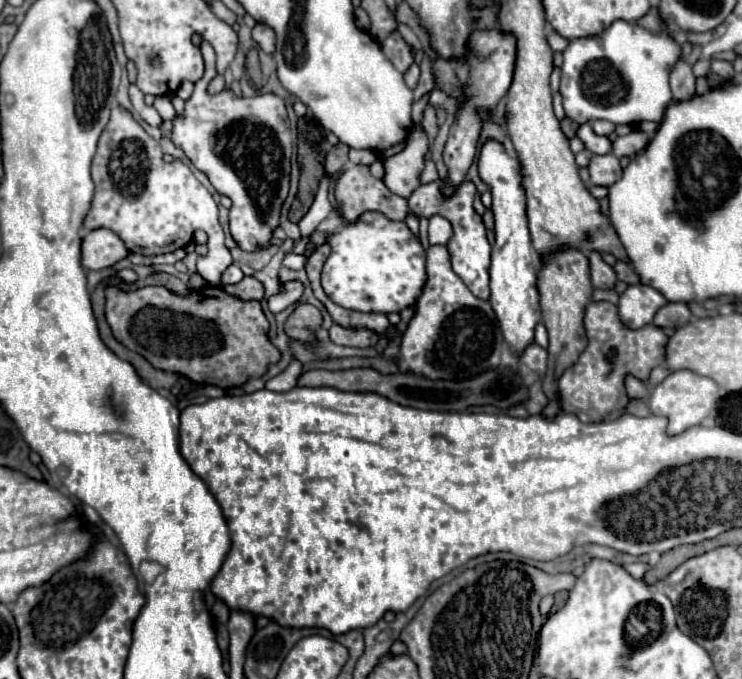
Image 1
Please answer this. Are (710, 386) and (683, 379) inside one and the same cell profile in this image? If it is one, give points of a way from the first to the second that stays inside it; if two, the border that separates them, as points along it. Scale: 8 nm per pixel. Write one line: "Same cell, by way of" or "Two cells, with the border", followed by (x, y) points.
Same cell, by way of (696, 384)

